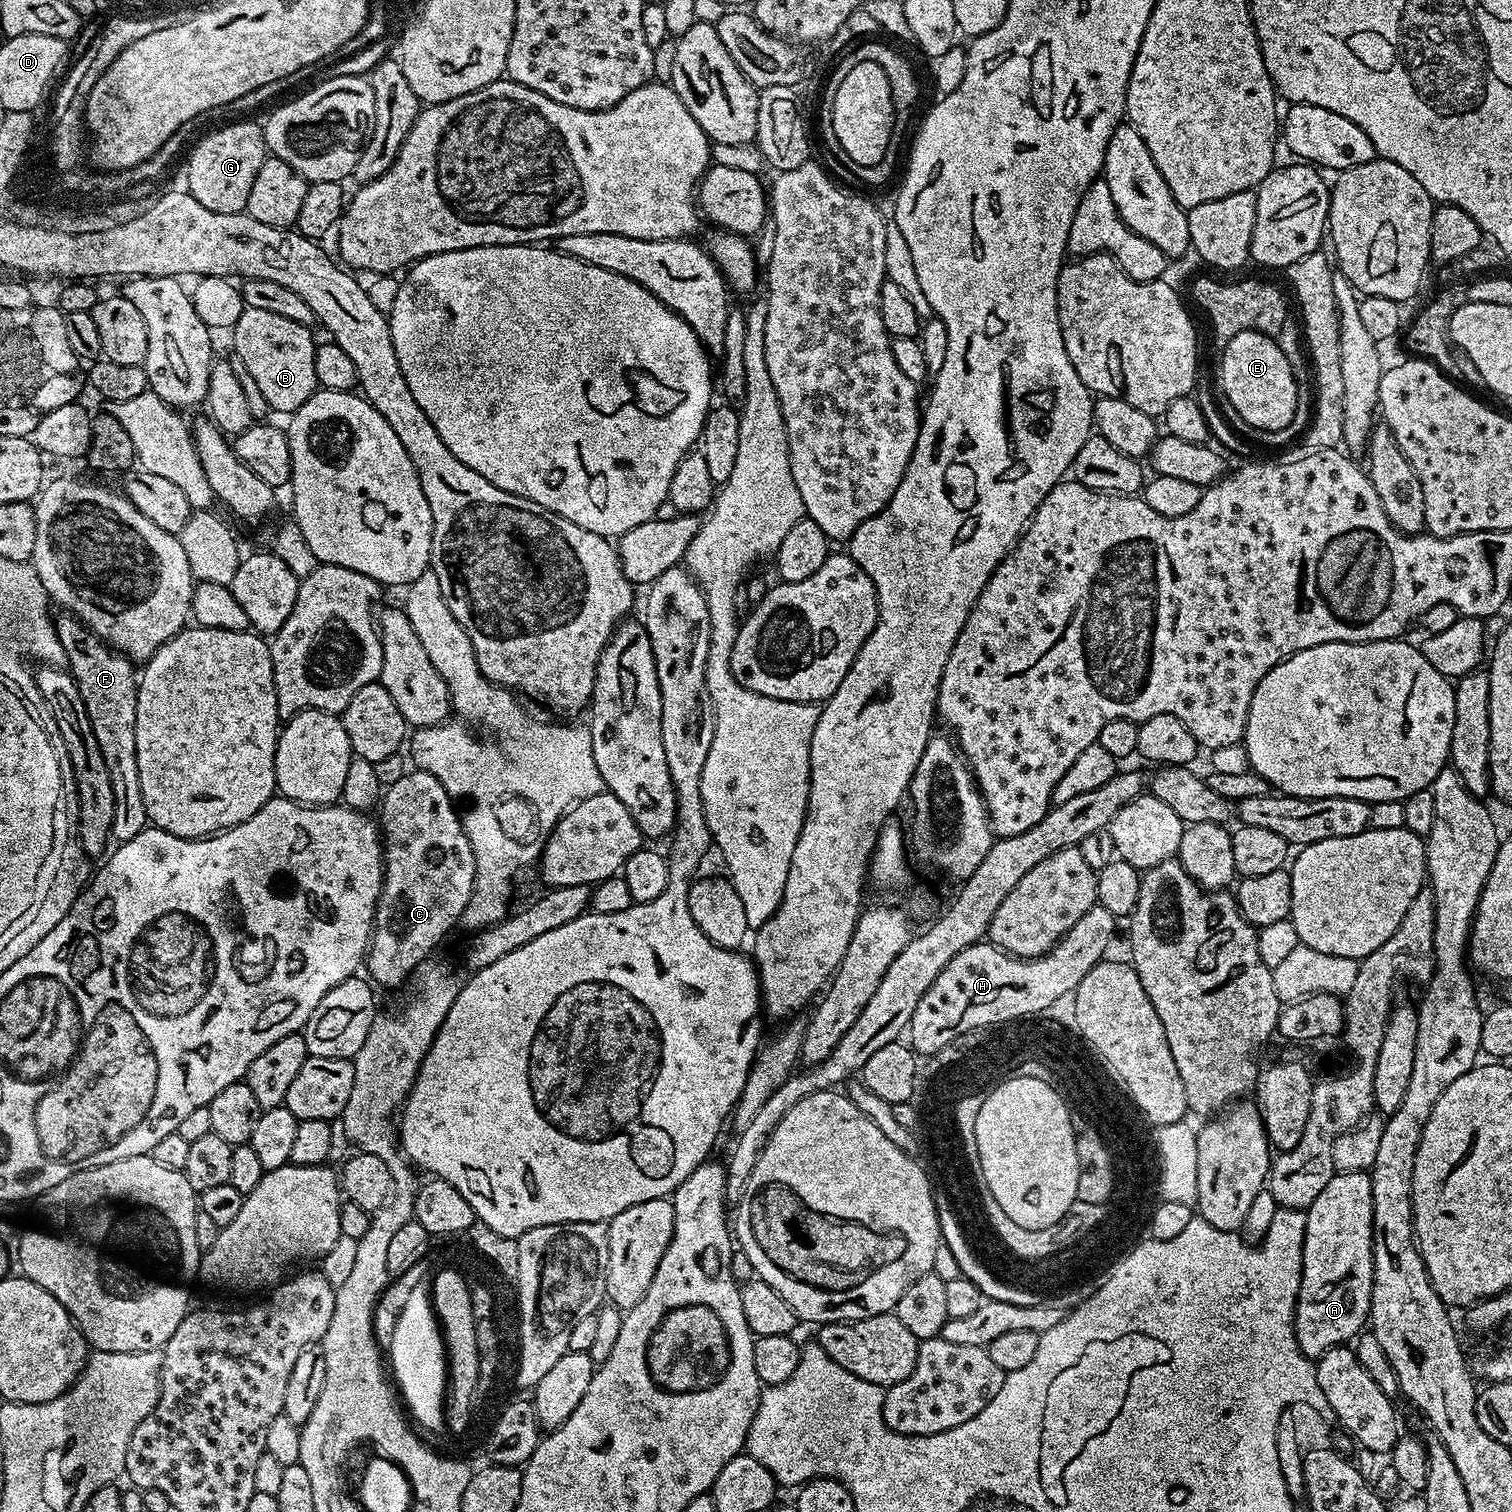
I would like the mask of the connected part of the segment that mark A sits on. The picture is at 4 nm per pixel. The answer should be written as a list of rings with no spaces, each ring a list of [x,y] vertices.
[[[1337,1171],[1326,1182],[1322,1194],[1306,1210],[1306,1234],[1302,1246],[1302,1274],[1296,1295],[1294,1330],[1302,1354],[1309,1358],[1325,1356],[1332,1348],[1355,1341],[1360,1328],[1369,1323],[1368,1311],[1372,1305],[1372,1219],[1374,1200],[1372,1178],[1368,1172]]]

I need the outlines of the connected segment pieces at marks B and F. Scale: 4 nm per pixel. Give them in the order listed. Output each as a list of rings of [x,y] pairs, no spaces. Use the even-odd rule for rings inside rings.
[[[245,307],[241,317],[230,329],[232,344],[236,347],[235,359],[250,370],[262,398],[266,398],[273,413],[291,414],[318,391],[316,383],[317,337],[312,337],[313,329],[291,321],[269,310],[254,310]]]
[[[60,614],[55,617],[56,633],[58,634],[58,642],[62,642],[62,650],[66,661],[67,671],[71,672],[74,682],[78,686],[78,694],[82,694],[82,702],[86,706],[86,714],[90,714],[90,726],[94,726],[94,738],[98,738],[98,750],[102,750],[102,759],[105,760],[106,766],[110,770],[110,786],[114,786],[114,818],[112,819],[112,835],[111,839],[116,842],[130,840],[137,836],[143,828],[149,823],[148,815],[146,814],[146,806],[142,802],[142,786],[138,782],[138,750],[136,749],[136,686],[138,683],[138,672],[133,661],[127,656],[117,652],[116,649],[108,647],[103,640],[99,640],[97,636],[86,627],[82,621],[76,619],[71,614]]]

